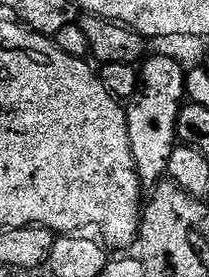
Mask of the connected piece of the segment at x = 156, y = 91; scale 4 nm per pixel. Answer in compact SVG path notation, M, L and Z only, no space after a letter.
M148 56L142 62L139 74L139 90L126 102L127 126L129 127L129 147L133 151L133 163L137 167L137 175L144 183L158 183L167 177L169 155L173 155L177 138L177 119L185 104L187 96L187 73L183 65L175 57Z

